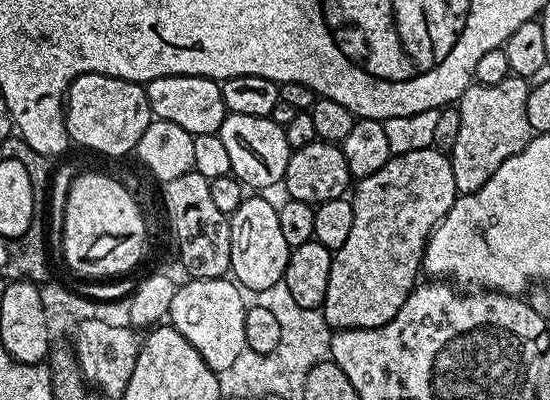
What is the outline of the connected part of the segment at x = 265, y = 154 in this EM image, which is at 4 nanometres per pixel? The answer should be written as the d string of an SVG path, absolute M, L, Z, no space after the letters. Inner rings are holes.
M227 114L217 131L220 142L224 142L228 158L232 161L232 175L241 180L250 190L266 190L273 184L282 184L288 170L288 158L292 149L288 146L286 129L283 125L272 122L269 116L252 114Z

